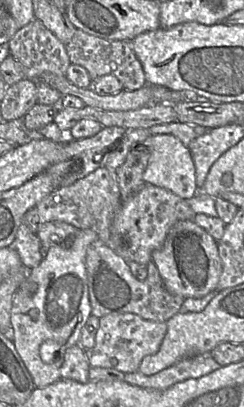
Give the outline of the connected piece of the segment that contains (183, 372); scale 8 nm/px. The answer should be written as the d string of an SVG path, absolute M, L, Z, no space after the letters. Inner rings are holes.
M210 355L188 357L154 375L146 376L139 371L126 373L124 381L142 388L164 390L187 379L206 376L221 366Z

